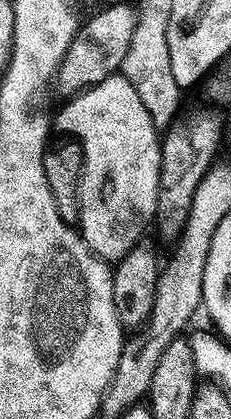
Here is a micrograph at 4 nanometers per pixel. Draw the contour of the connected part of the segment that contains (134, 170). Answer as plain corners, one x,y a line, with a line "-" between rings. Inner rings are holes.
114,74
103,82
99,82
95,86
86,88
84,92
77,93
72,97
71,103
65,102
65,105
61,108
61,113
58,114
57,120
55,116
55,128
64,134
66,137
72,138
82,146
82,154
84,156
84,168
81,174
81,218
79,221
79,231
81,239
85,241
86,246
91,249
94,254
99,257
100,260
106,262
116,262
123,259
136,244
142,243
143,237
141,236
145,232
145,227
154,223
157,215
157,187
159,186
159,174
161,173
161,136
159,135
159,129
155,126
155,122
151,118
151,114
147,114
147,106
143,106
143,98
139,98
139,94
135,90
135,86
132,82
125,77
124,74
-
74,104
77,108
125,108
125,124
121,120
81,120
81,112
77,108
72,108

